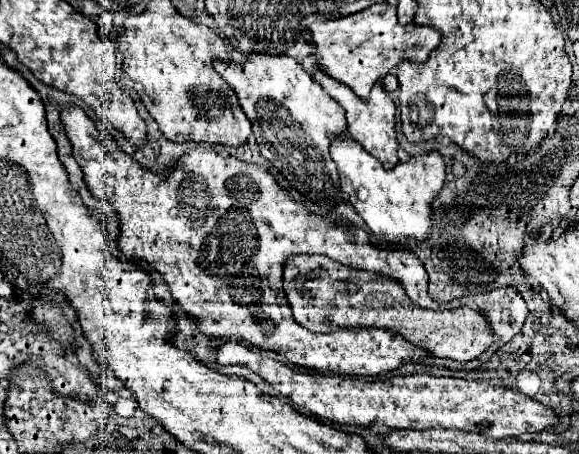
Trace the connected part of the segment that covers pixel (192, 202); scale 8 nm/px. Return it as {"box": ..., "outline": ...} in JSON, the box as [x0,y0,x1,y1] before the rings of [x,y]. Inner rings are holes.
{"box":[61,106,529,376],"outline":[[[69,106],[65,112],[61,112],[61,122],[63,122],[63,126],[65,126],[65,132],[69,134],[71,144],[73,144],[75,160],[77,160],[79,166],[83,168],[83,174],[85,174],[85,182],[87,182],[87,186],[93,190],[93,194],[95,194],[97,198],[111,202],[113,208],[115,208],[117,214],[119,214],[119,222],[121,222],[119,248],[121,248],[121,252],[123,252],[127,258],[141,258],[141,260],[147,260],[147,262],[149,262],[149,264],[151,264],[151,266],[153,266],[153,268],[163,276],[163,280],[167,282],[173,300],[175,300],[175,302],[185,310],[185,314],[189,314],[189,316],[197,322],[197,328],[199,328],[205,336],[211,336],[211,338],[233,338],[233,336],[237,336],[237,338],[243,338],[243,340],[251,342],[251,344],[257,346],[257,348],[275,348],[275,350],[281,352],[281,354],[301,354],[301,366],[315,368],[315,370],[333,370],[333,372],[339,372],[339,374],[351,374],[351,376],[377,376],[377,374],[385,374],[385,372],[389,372],[389,370],[395,370],[397,366],[401,366],[401,364],[407,362],[407,360],[423,360],[426,365],[430,366],[441,366],[442,368],[449,368],[451,370],[464,369],[466,371],[472,371],[482,368],[483,365],[490,360],[493,353],[501,347],[501,344],[509,342],[509,340],[511,340],[511,338],[521,330],[521,326],[523,326],[523,322],[525,322],[525,318],[527,318],[527,314],[529,314],[529,308],[527,308],[527,304],[525,304],[525,300],[523,300],[523,296],[521,296],[521,292],[519,292],[517,288],[502,287],[497,288],[492,292],[476,296],[475,301],[479,308],[484,309],[479,310],[479,312],[481,312],[483,318],[489,322],[489,326],[491,326],[491,330],[493,330],[493,338],[497,338],[497,342],[493,342],[483,353],[482,356],[484,356],[484,362],[480,362],[480,359],[464,363],[450,359],[436,358],[429,352],[418,348],[417,346],[413,346],[409,340],[401,338],[401,334],[393,334],[391,330],[375,330],[375,328],[369,330],[369,328],[365,328],[365,330],[335,330],[333,334],[313,334],[313,332],[307,332],[301,324],[295,322],[295,318],[293,318],[293,314],[291,314],[291,310],[289,310],[289,302],[287,302],[287,298],[285,298],[283,286],[281,286],[281,280],[283,280],[283,264],[285,264],[285,260],[287,260],[289,256],[293,256],[293,254],[325,254],[325,256],[329,256],[329,258],[333,258],[333,260],[345,264],[346,266],[351,266],[352,268],[360,270],[369,270],[379,274],[379,276],[395,278],[395,280],[399,280],[399,282],[405,286],[407,296],[409,296],[411,302],[417,304],[417,306],[421,306],[421,302],[429,302],[429,300],[431,300],[429,294],[427,294],[429,277],[422,262],[415,254],[413,254],[413,252],[411,252],[411,250],[393,250],[393,248],[377,246],[377,244],[373,244],[373,242],[369,240],[369,236],[367,236],[365,230],[361,230],[361,228],[357,228],[357,226],[349,226],[349,224],[343,226],[343,224],[339,224],[339,222],[333,224],[333,222],[327,222],[323,216],[305,210],[305,206],[303,206],[301,202],[294,201],[291,194],[289,194],[287,190],[283,190],[283,188],[277,184],[277,180],[267,172],[265,166],[249,166],[247,162],[241,162],[241,160],[237,160],[235,156],[227,156],[227,158],[223,158],[223,156],[219,156],[217,152],[213,152],[211,148],[191,148],[191,150],[189,150],[187,154],[183,154],[179,160],[183,162],[183,168],[185,168],[185,172],[183,172],[183,182],[193,182],[195,186],[191,184],[192,187],[183,187],[183,182],[167,182],[169,170],[165,170],[165,172],[153,172],[153,170],[141,166],[141,164],[139,164],[137,160],[133,160],[129,154],[125,154],[125,152],[117,146],[117,142],[115,142],[111,136],[105,138],[105,134],[95,126],[95,122],[93,122],[93,120],[91,120],[91,118],[89,118],[89,116],[79,108],[79,106]]]}

